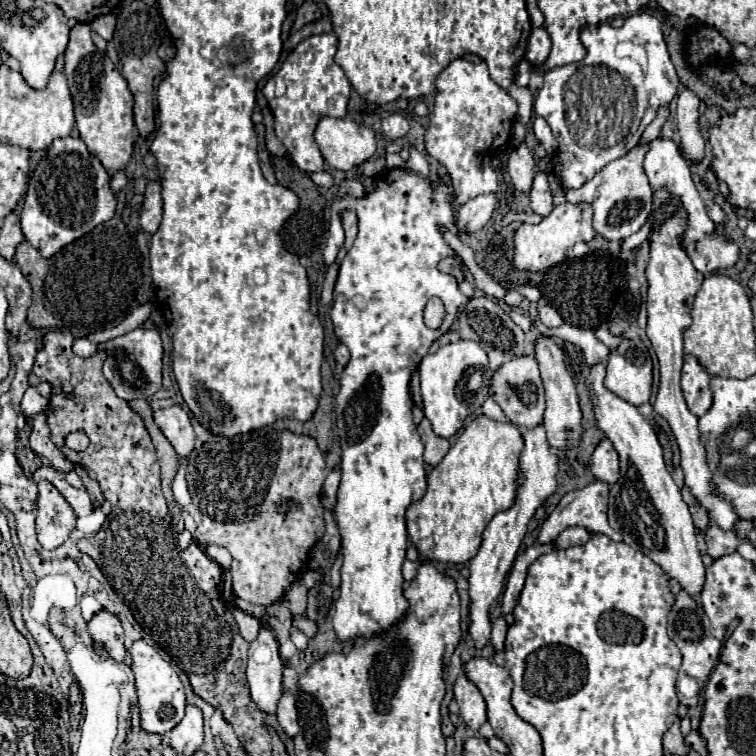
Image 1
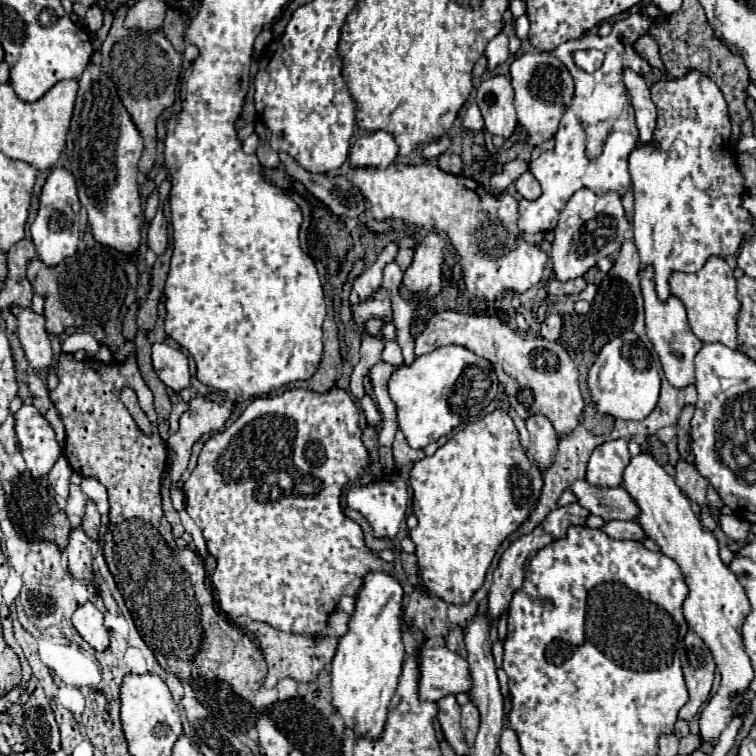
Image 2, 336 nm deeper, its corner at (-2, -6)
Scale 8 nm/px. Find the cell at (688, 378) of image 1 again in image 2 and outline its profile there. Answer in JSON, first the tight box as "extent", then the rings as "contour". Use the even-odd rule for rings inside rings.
{"extent":[638,266,702,388],"contour":[[[646,266],[638,272],[640,288],[644,294],[644,310],[646,310],[646,334],[654,346],[654,352],[660,358],[660,364],[664,368],[664,374],[668,382],[674,388],[684,388],[688,384],[694,384],[694,356],[702,348],[702,342],[692,334],[686,310],[682,302],[676,296],[668,296],[668,300],[660,300],[654,288],[654,270],[652,266]]]}

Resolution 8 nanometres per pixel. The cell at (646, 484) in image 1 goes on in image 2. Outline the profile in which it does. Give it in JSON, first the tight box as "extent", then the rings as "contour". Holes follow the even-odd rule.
{"extent":[624,454,754,746],"contour":[[[640,454],[630,460],[624,472],[624,488],[640,506],[640,516],[636,518],[636,522],[646,530],[648,538],[652,538],[660,546],[662,554],[666,554],[680,566],[688,590],[692,592],[684,602],[684,618],[688,626],[710,648],[716,660],[716,670],[722,676],[718,692],[706,702],[700,712],[700,738],[716,746],[718,736],[730,724],[754,678],[754,668],[742,644],[742,624],[750,612],[750,602],[734,572],[720,560],[714,534],[704,530],[700,518],[692,512],[686,494],[680,492],[674,478],[662,466],[658,466],[650,454]]]}

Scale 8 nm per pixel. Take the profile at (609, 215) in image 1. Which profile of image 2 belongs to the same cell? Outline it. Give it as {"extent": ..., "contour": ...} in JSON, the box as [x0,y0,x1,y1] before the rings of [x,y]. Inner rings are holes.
{"extent":[552,188,630,280],"contour":[[[582,188],[578,190],[566,204],[566,208],[560,214],[558,226],[554,228],[554,240],[552,240],[552,272],[556,280],[574,280],[584,276],[600,258],[610,256],[620,250],[624,232],[630,228],[622,200],[618,194],[608,192],[604,196],[596,196],[594,192]]]}

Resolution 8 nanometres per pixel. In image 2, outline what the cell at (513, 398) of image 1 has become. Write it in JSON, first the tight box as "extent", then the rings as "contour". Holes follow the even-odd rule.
{"extent":[526,416,558,470],"contour":[[[530,416],[526,420],[526,428],[530,432],[528,454],[540,470],[546,470],[554,462],[554,450],[558,448],[558,436],[546,416]]]}

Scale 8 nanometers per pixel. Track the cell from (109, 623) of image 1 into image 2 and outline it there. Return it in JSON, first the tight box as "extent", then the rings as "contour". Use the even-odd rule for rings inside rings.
{"extent":[72,602,110,652],"contour":[[[86,602],[76,608],[76,612],[72,614],[72,624],[94,650],[102,652],[108,648],[110,634],[104,626],[104,614],[92,602]]]}

